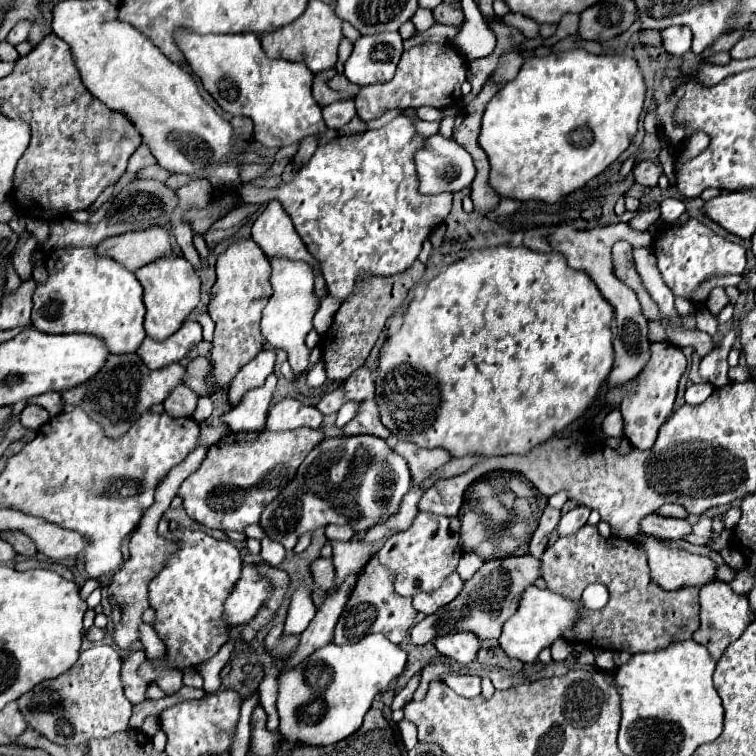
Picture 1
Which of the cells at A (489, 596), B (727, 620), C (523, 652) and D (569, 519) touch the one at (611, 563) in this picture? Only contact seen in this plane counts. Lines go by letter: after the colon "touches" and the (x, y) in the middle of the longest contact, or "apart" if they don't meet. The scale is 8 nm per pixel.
A: touches (540, 568)
B: touches (699, 611)
C: touches (570, 599)
D: touches (573, 532)

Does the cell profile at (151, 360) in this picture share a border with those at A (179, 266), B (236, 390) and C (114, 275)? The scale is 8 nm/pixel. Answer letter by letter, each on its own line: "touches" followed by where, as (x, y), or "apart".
A: touches (168, 336)
B: apart
C: touches (140, 344)

